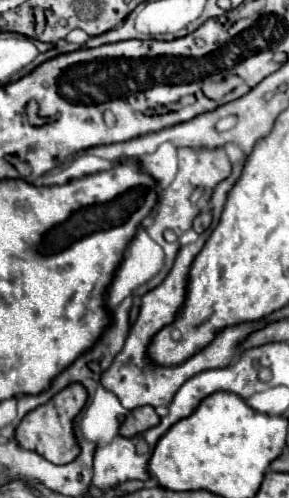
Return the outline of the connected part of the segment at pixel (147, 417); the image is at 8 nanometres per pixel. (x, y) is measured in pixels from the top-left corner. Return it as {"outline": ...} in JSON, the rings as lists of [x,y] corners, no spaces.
{"outline":[[[138,407],[138,409],[132,409],[122,427],[120,427],[120,435],[122,437],[134,437],[134,435],[140,435],[144,431],[148,431],[150,427],[156,427],[156,423],[160,423],[160,417],[156,415],[154,407]]]}

